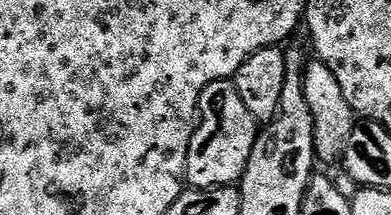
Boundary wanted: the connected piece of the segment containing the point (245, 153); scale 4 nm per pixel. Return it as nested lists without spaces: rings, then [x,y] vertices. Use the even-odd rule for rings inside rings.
[[[233,81],[208,84],[200,96],[198,120],[188,148],[186,182],[195,190],[215,190],[241,183],[259,133],[260,123],[244,108],[244,100],[240,100]]]

